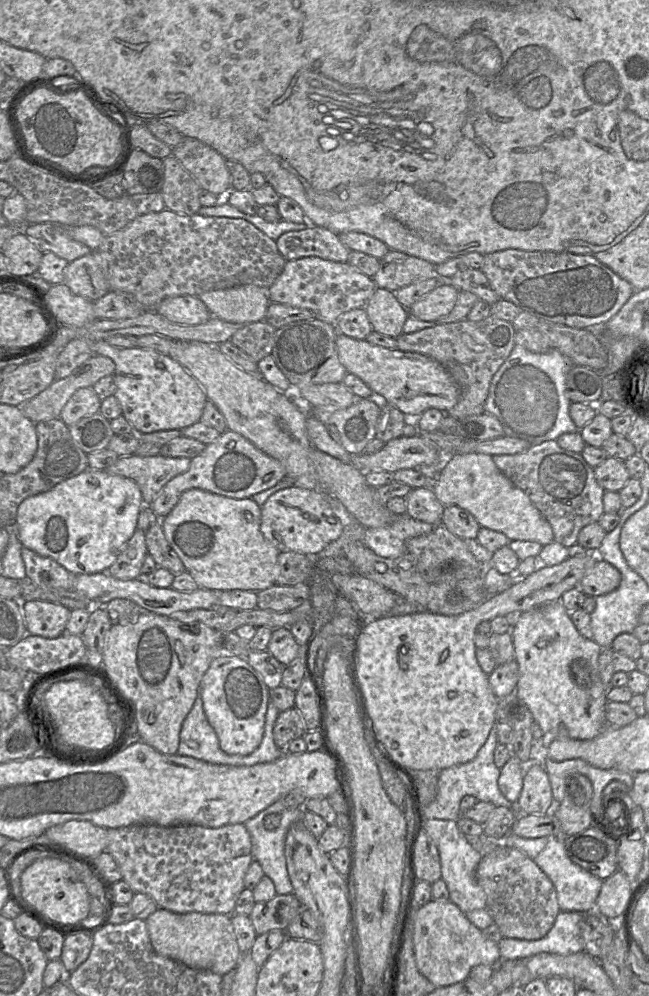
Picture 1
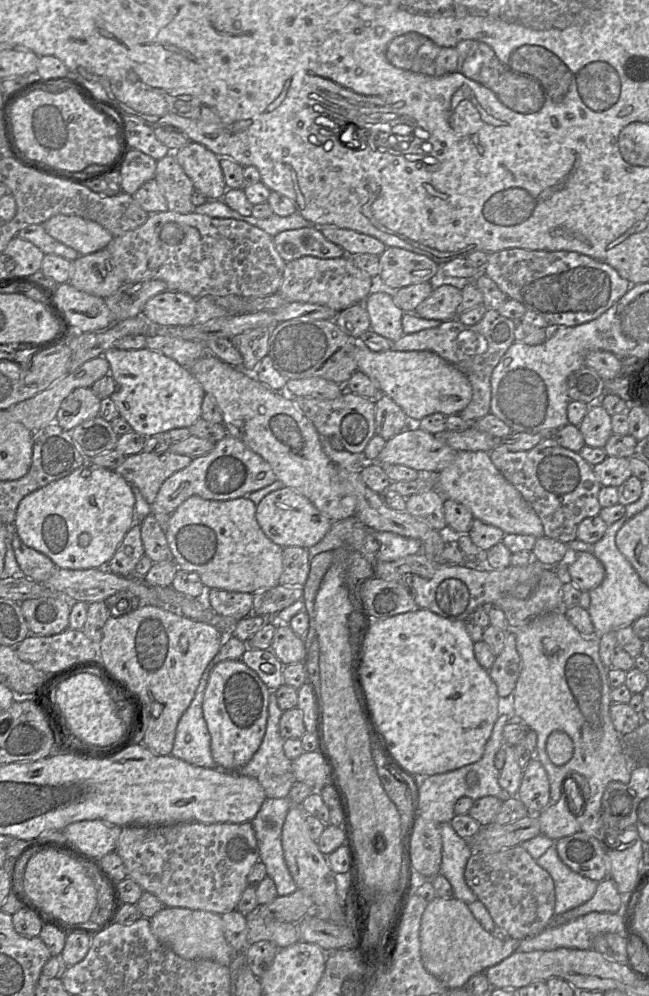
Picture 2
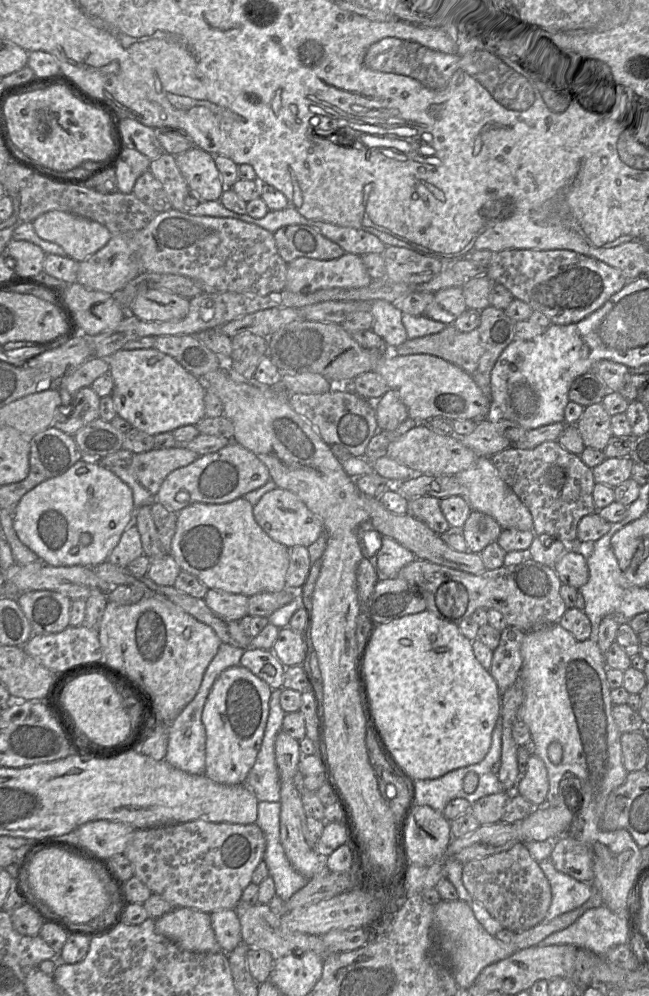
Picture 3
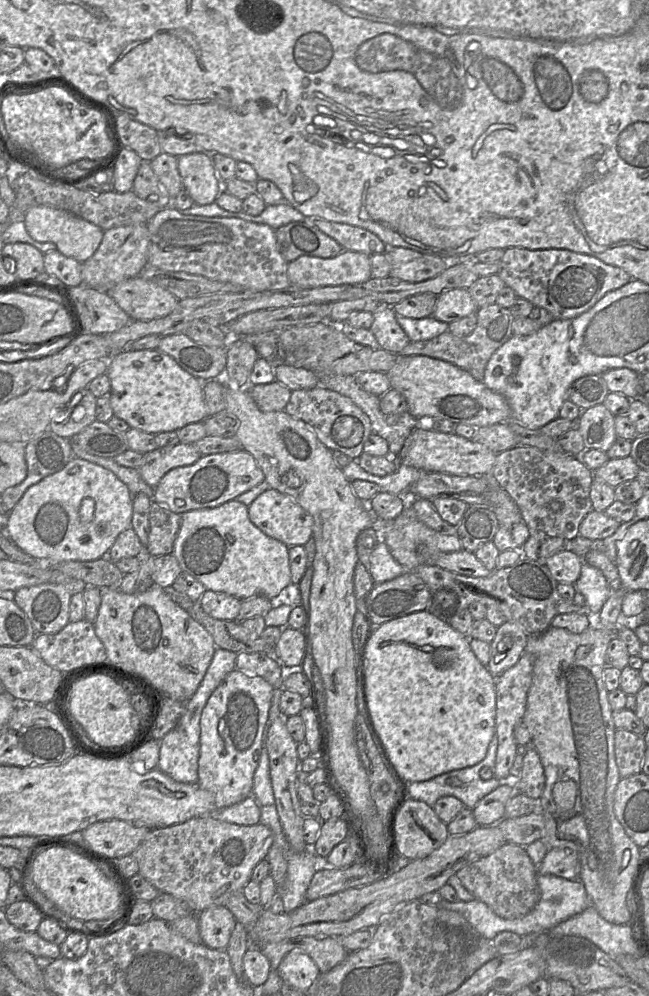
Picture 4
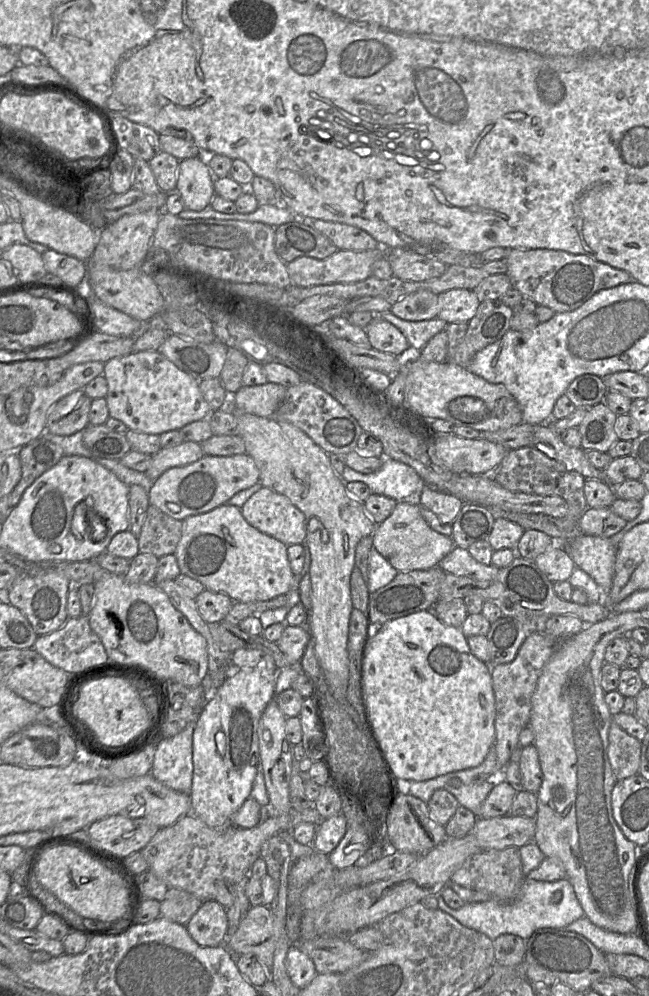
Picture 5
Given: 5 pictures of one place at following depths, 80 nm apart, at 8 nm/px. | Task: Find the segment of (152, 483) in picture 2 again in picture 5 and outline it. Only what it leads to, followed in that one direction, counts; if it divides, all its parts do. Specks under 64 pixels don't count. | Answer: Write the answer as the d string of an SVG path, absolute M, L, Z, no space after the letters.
M184 441L174 447L162 448L152 455L150 466L145 474L150 480L155 481L168 469L186 466L198 461L204 455L201 445L192 441Z

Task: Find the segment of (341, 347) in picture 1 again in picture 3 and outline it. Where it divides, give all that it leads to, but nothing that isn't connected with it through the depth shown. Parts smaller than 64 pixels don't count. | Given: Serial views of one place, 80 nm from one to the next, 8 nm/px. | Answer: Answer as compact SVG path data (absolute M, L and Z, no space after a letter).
M411 354L382 355L376 365L377 372L386 382L389 389L393 390L404 403L408 417L417 423L426 423L433 417L443 417L448 420L481 420L490 413L490 397L486 397L471 376L460 367L434 355Z

